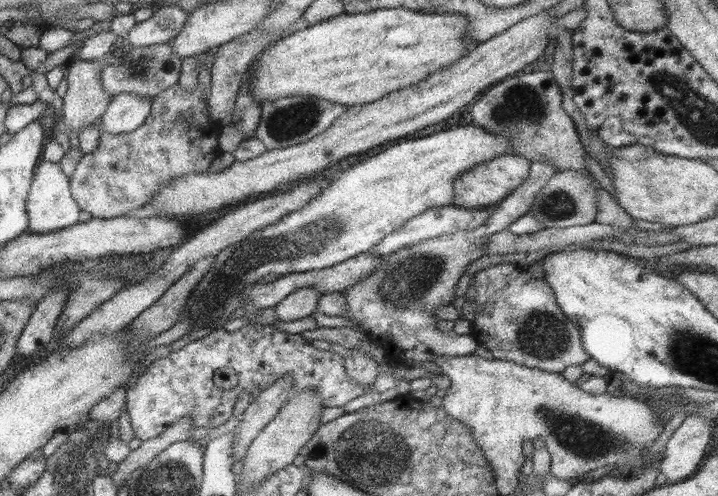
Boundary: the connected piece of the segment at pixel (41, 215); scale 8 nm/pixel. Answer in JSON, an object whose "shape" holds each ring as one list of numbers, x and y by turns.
{"shape":[[42,160,37,166,27,199,25,199,25,211,27,216,29,233,46,234,78,224,79,211,77,202,71,198,69,192,69,178,65,176,59,163]]}

